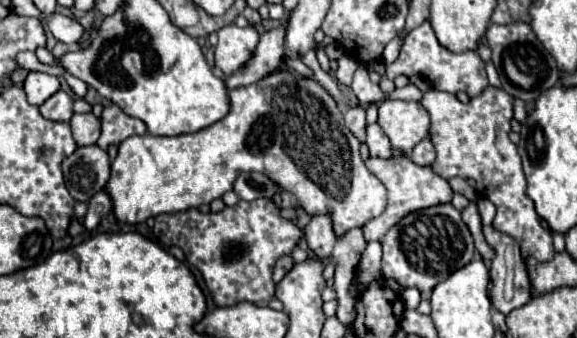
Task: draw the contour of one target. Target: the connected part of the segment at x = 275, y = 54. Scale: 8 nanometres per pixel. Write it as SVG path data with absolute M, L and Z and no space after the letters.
M275 28L275 30L269 30L267 34L261 34L259 44L253 50L253 56L243 64L241 70L225 78L227 90L249 86L257 82L259 78L275 72L283 64L283 54L285 54L283 42L285 42L283 28Z

